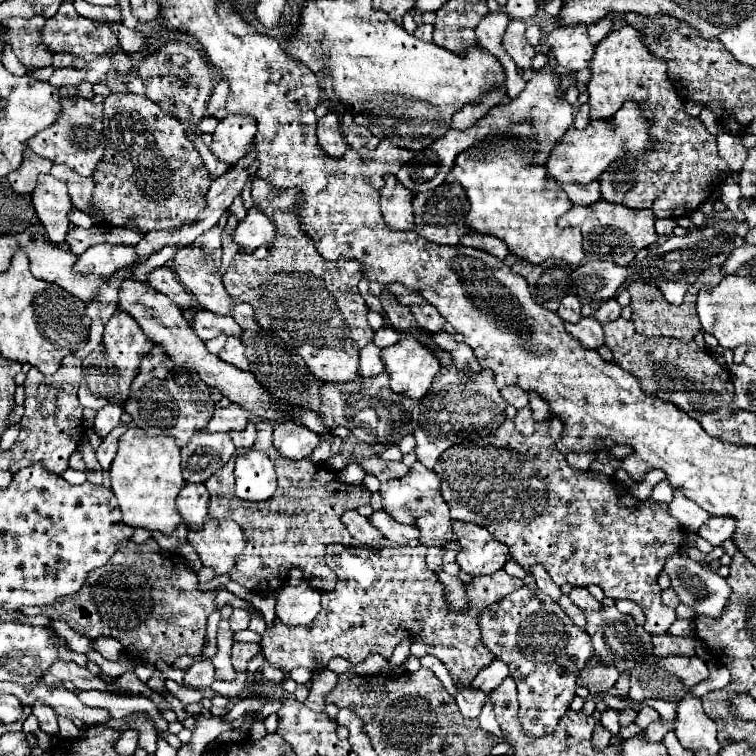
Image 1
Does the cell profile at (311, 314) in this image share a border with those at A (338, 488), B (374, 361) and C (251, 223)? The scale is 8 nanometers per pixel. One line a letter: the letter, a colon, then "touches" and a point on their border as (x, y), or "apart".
A: apart
B: touches (358, 357)
C: touches (270, 220)

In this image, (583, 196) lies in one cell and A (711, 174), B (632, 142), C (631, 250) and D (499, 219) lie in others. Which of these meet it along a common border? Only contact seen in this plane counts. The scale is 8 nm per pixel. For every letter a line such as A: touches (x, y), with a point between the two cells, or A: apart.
A: touches (599, 189)
B: touches (579, 183)
C: touches (587, 204)
D: touches (566, 194)

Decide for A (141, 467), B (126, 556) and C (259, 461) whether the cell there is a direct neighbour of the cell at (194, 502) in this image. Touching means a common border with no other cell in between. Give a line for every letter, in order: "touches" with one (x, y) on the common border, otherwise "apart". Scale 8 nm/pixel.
A: touches (176, 499)
B: apart
C: apart

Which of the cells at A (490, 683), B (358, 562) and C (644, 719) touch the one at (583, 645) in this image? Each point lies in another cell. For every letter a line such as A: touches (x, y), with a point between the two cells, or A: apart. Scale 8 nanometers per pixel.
A: touches (504, 664)
B: touches (478, 623)
C: apart

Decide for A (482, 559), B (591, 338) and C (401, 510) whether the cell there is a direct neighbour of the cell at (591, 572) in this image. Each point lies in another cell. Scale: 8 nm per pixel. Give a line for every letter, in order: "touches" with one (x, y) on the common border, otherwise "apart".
A: touches (486, 530)
B: apart
C: touches (441, 494)

